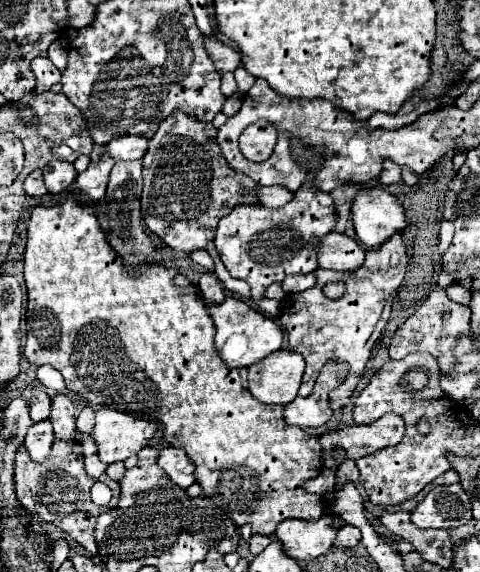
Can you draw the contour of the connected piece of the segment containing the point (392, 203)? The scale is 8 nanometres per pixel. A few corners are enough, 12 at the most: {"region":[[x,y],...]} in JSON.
{"region":[[382,187],[352,203],[356,237],[374,249],[406,229],[398,199]]}

